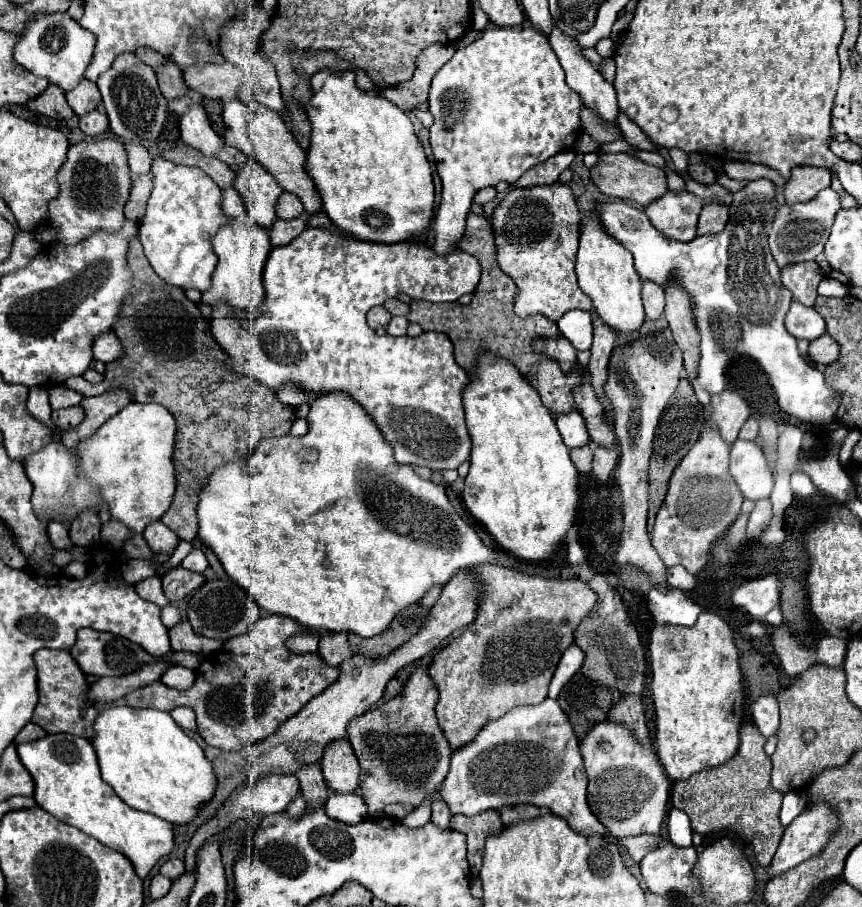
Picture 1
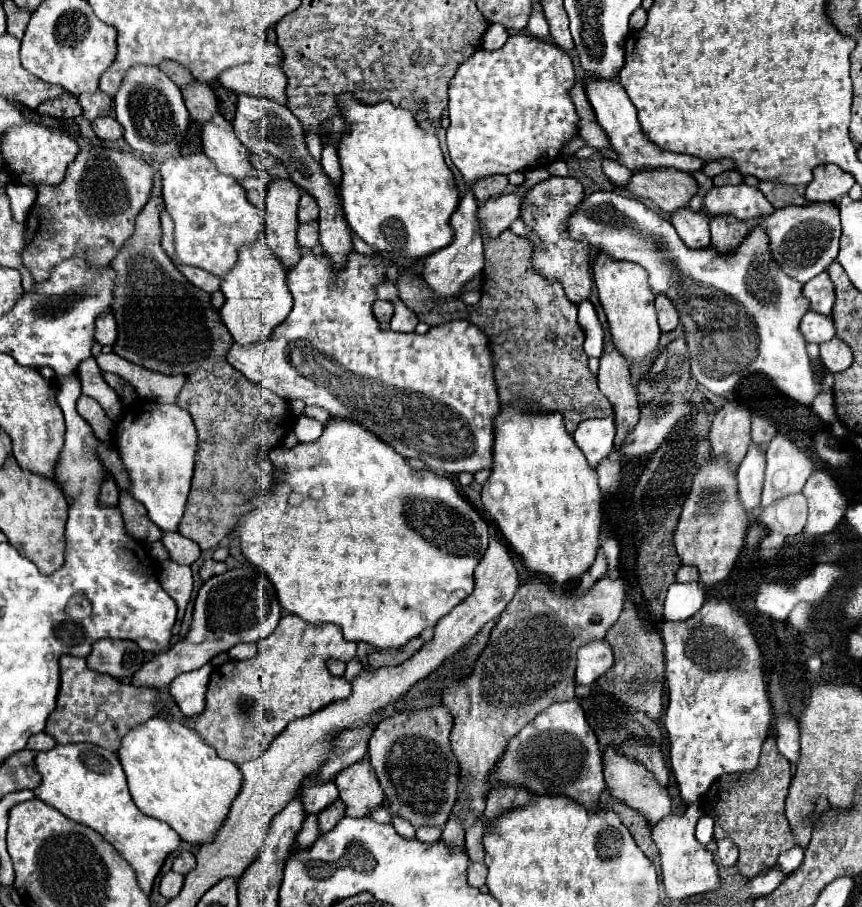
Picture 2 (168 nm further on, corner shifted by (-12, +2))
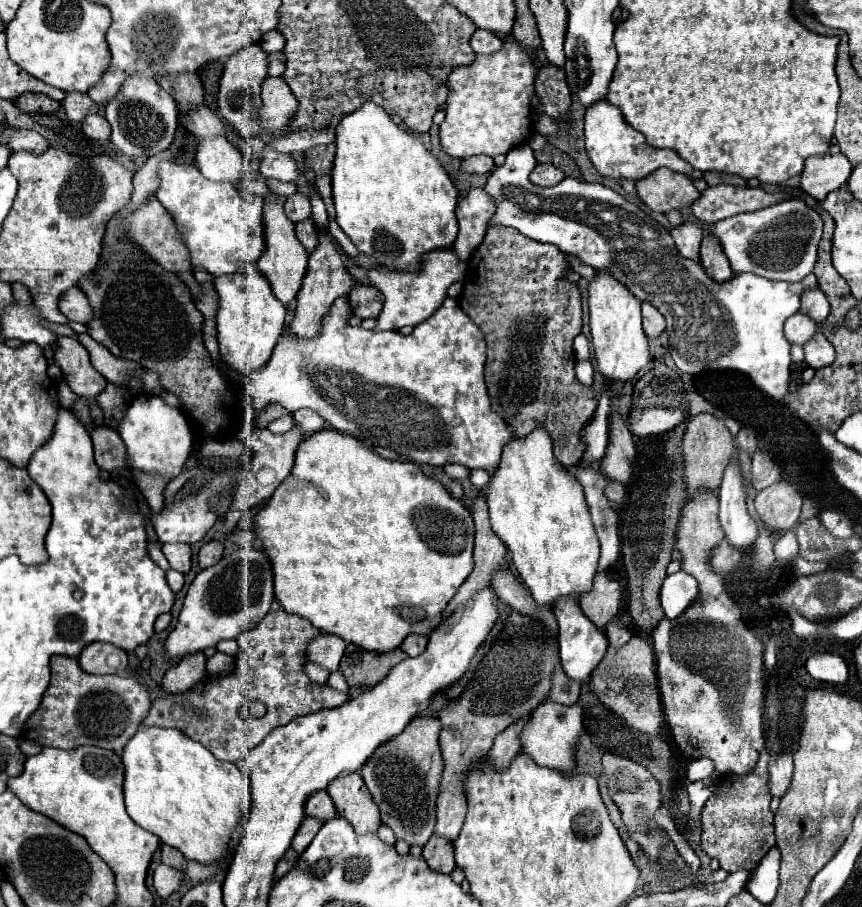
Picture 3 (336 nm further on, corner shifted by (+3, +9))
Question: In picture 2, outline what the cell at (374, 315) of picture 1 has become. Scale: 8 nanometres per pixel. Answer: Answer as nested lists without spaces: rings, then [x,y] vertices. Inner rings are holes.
[[[375,300],[373,302],[373,314],[375,314],[377,322],[387,324],[391,320],[391,316],[393,316],[393,304],[385,302],[385,300]]]

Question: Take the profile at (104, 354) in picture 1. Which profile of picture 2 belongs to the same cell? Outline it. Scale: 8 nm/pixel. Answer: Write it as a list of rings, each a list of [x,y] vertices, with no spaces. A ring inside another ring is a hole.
[[[111,312],[101,314],[99,320],[95,322],[95,340],[101,346],[111,346],[117,338],[117,326],[115,326],[115,318]]]

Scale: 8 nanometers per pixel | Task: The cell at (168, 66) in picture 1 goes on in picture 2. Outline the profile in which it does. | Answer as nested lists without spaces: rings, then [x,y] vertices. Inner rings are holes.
[[[193,82],[191,86],[183,88],[183,98],[191,114],[191,120],[197,124],[211,122],[211,118],[219,112],[213,90],[209,92],[209,86],[203,82]]]

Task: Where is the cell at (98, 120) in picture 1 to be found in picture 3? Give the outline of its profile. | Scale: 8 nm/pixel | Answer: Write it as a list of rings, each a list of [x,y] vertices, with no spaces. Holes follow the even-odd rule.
[[[88,115],[82,121],[82,131],[86,133],[86,137],[90,139],[98,139],[98,141],[106,141],[110,137],[110,123],[102,117],[102,115]]]

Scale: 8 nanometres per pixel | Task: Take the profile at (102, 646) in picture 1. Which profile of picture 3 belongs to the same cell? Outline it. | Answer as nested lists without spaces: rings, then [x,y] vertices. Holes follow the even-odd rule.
[[[94,641],[86,645],[78,657],[78,663],[88,673],[120,673],[128,667],[126,651],[104,641]]]

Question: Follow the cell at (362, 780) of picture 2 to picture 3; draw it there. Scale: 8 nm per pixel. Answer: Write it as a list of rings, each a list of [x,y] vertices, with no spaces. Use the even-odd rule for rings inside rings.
[[[358,773],[342,775],[328,785],[338,815],[348,819],[356,833],[376,833],[380,827],[380,813],[372,795]]]

